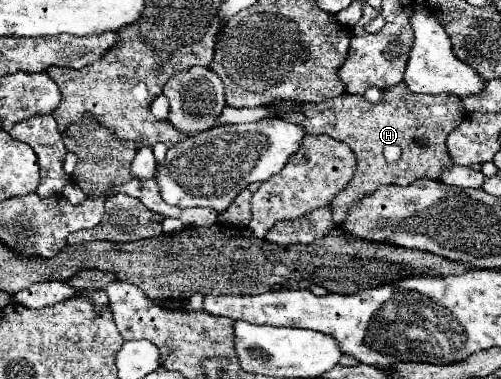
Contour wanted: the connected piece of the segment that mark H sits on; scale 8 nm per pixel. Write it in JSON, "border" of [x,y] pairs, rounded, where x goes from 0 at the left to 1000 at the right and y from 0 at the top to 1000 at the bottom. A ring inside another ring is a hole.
{"border":[[[796,219],[788,230],[764,235],[764,261],[745,277],[721,251],[685,245],[669,261],[653,261],[637,277],[609,272],[545,272],[545,282],[585,282],[597,277],[601,293],[577,293],[561,303],[585,325],[601,325],[613,356],[649,351],[669,372],[693,377],[713,420],[713,451],[697,488],[669,515],[665,578],[673,594],[689,578],[689,551],[705,546],[709,530],[745,509],[760,488],[816,488],[832,472],[872,472],[876,451],[904,435],[888,398],[888,367],[920,314],[924,272],[900,251],[836,251]],[[828,367],[852,367],[852,383],[832,383]]]}

